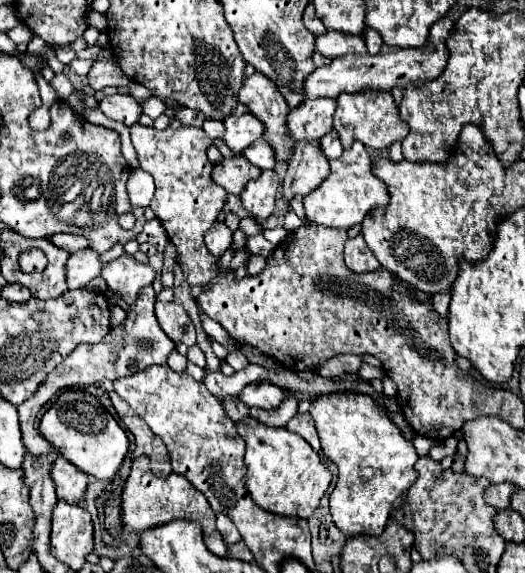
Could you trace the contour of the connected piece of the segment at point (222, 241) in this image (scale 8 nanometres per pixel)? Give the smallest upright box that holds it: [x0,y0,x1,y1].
[205,222,231,258]

